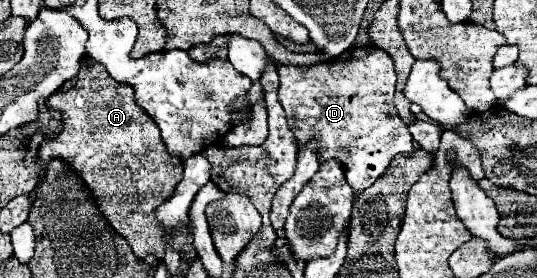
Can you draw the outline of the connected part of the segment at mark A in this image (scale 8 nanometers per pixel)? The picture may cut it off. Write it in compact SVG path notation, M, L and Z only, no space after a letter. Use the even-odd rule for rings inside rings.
M85 56L81 60L79 74L63 84L63 88L59 88L59 92L49 98L49 104L63 114L63 132L59 132L59 136L47 140L39 148L39 168L45 170L51 156L65 160L87 182L99 210L109 220L113 230L127 240L133 254L141 260L149 254L161 260L165 256L165 244L163 228L159 228L159 220L155 220L155 208L163 204L163 200L167 200L171 192L175 192L175 184L179 182L179 178L183 178L183 160L179 160L177 156L169 156L157 124L135 104L133 88L127 88L127 84L113 80L103 64Z

